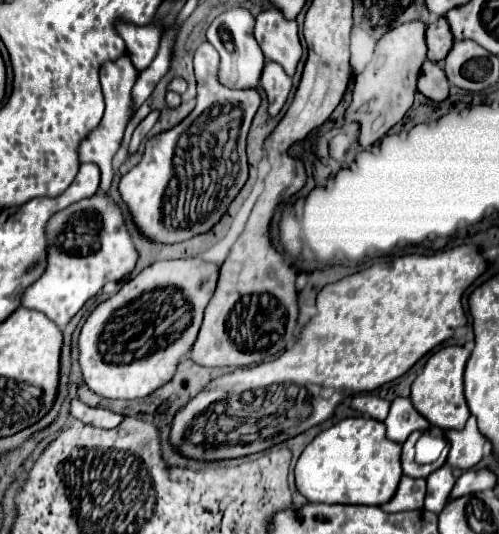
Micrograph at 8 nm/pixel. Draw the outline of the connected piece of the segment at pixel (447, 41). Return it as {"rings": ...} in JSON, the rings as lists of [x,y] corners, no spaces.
{"rings":[[[440,17],[432,21],[426,29],[426,45],[428,45],[428,59],[430,61],[444,61],[444,57],[450,53],[454,43],[454,37],[450,33],[450,25],[446,17]]]}

